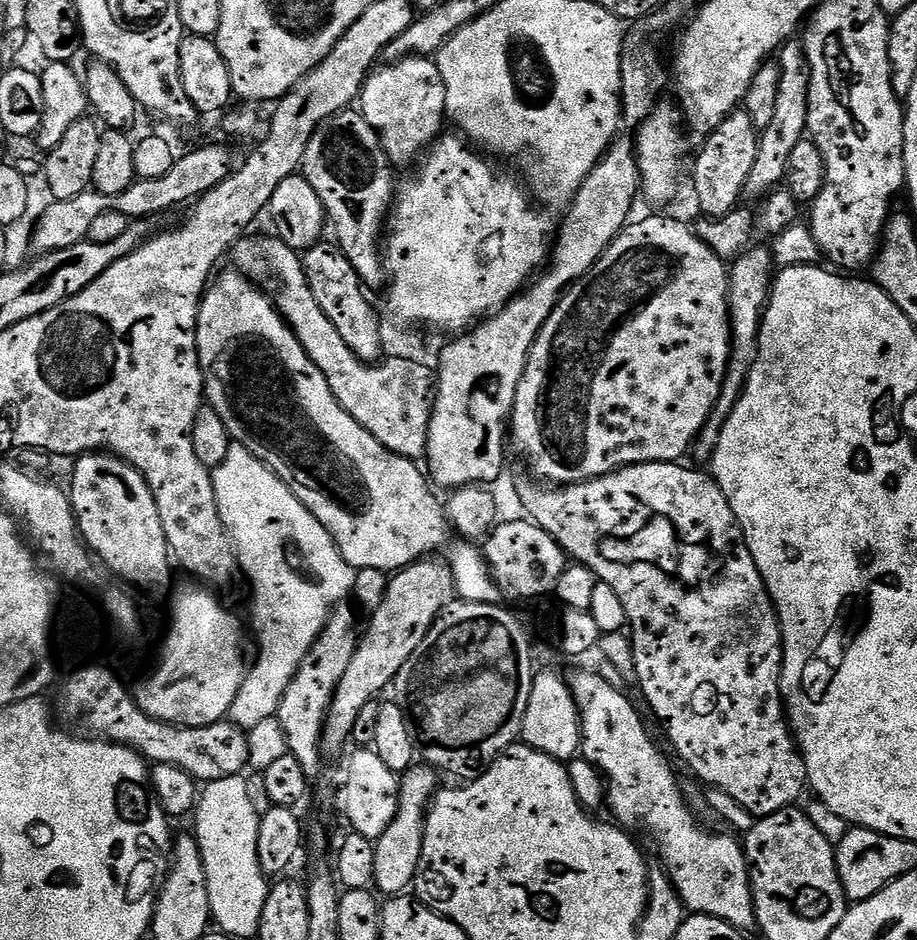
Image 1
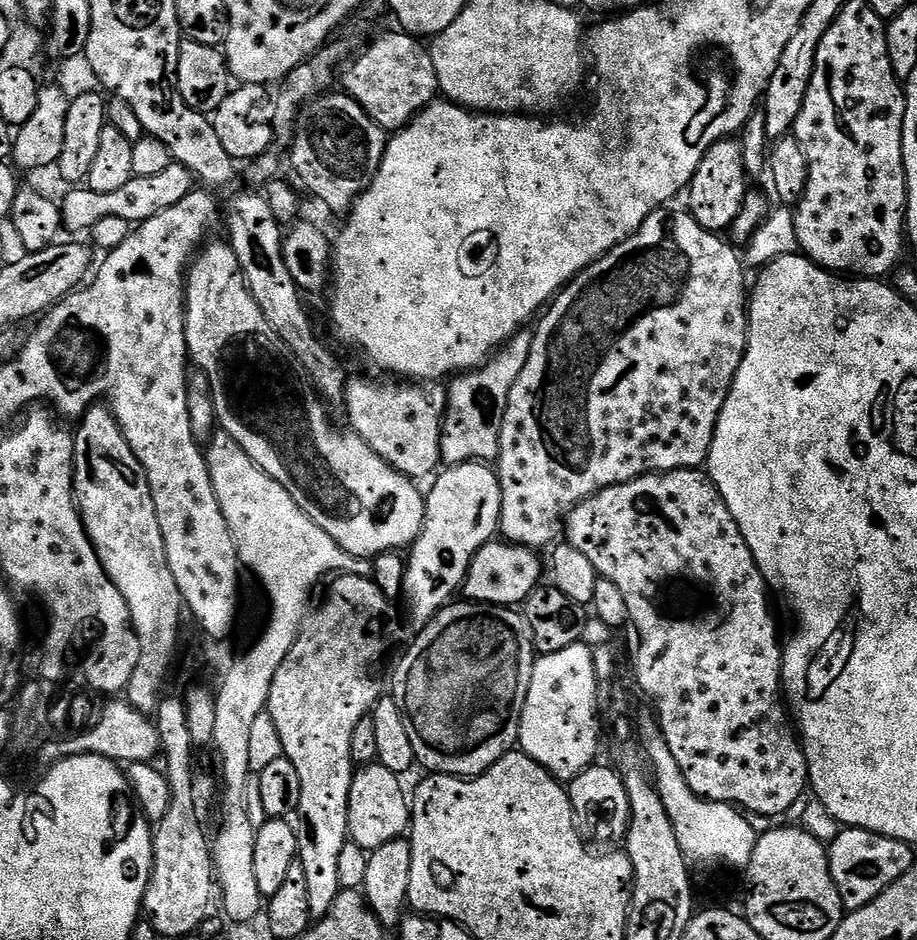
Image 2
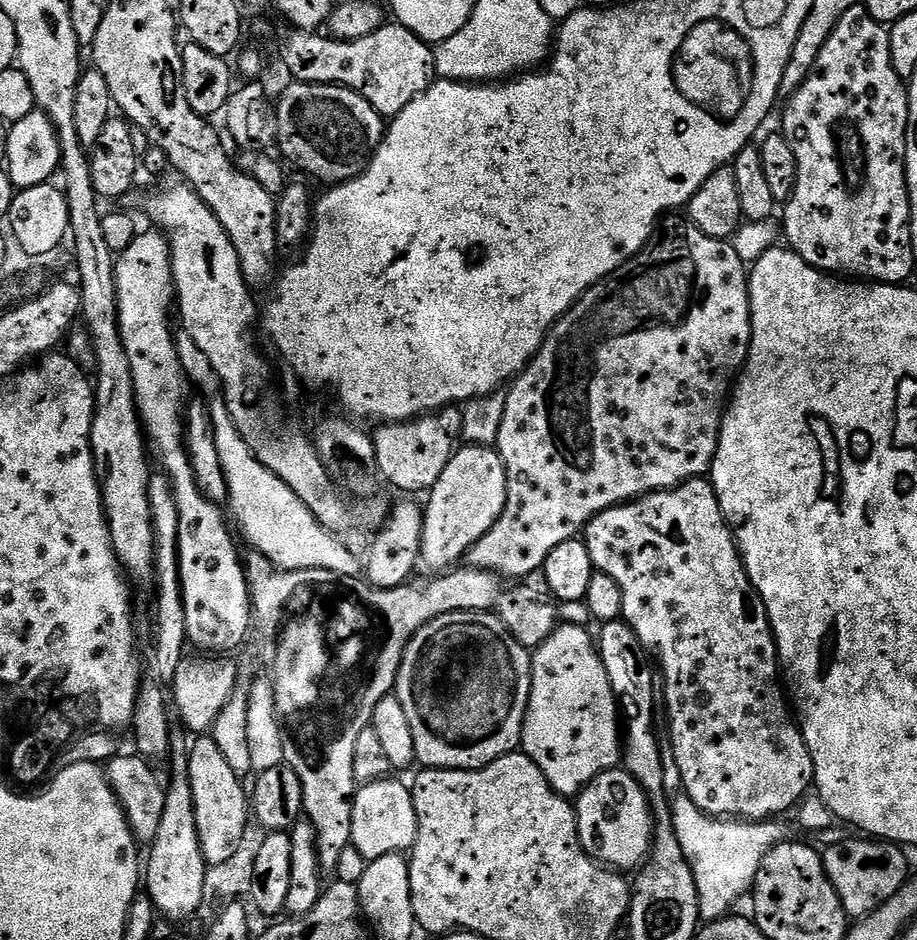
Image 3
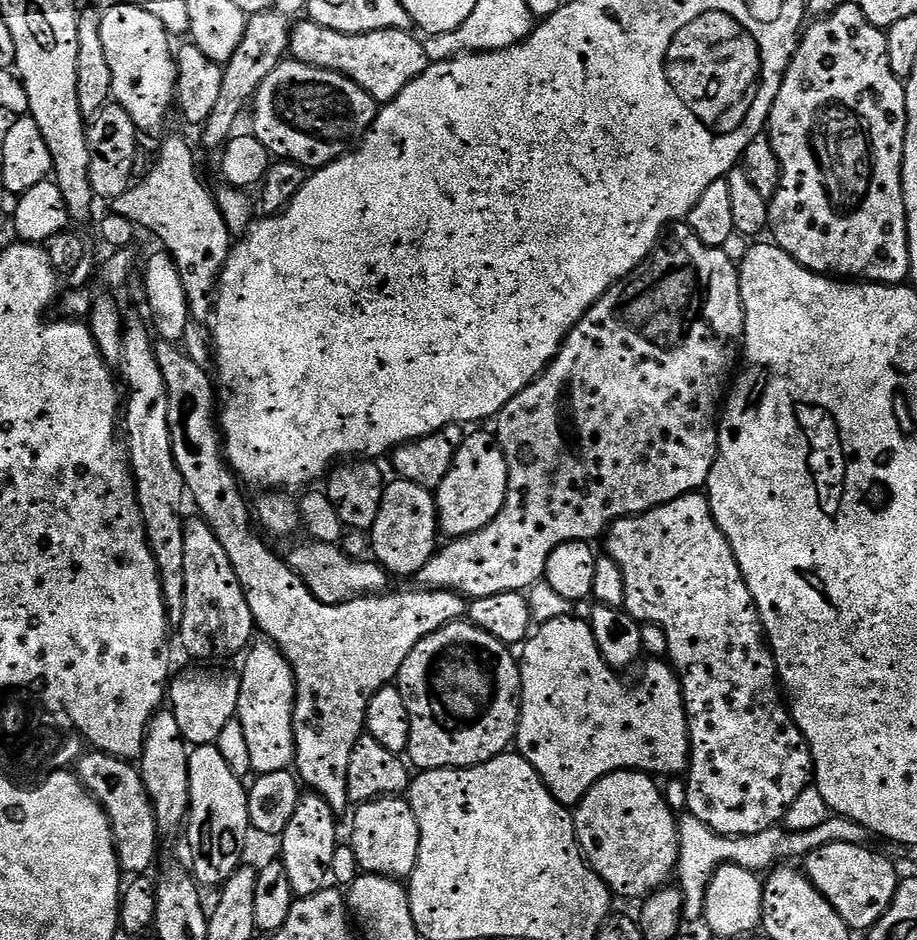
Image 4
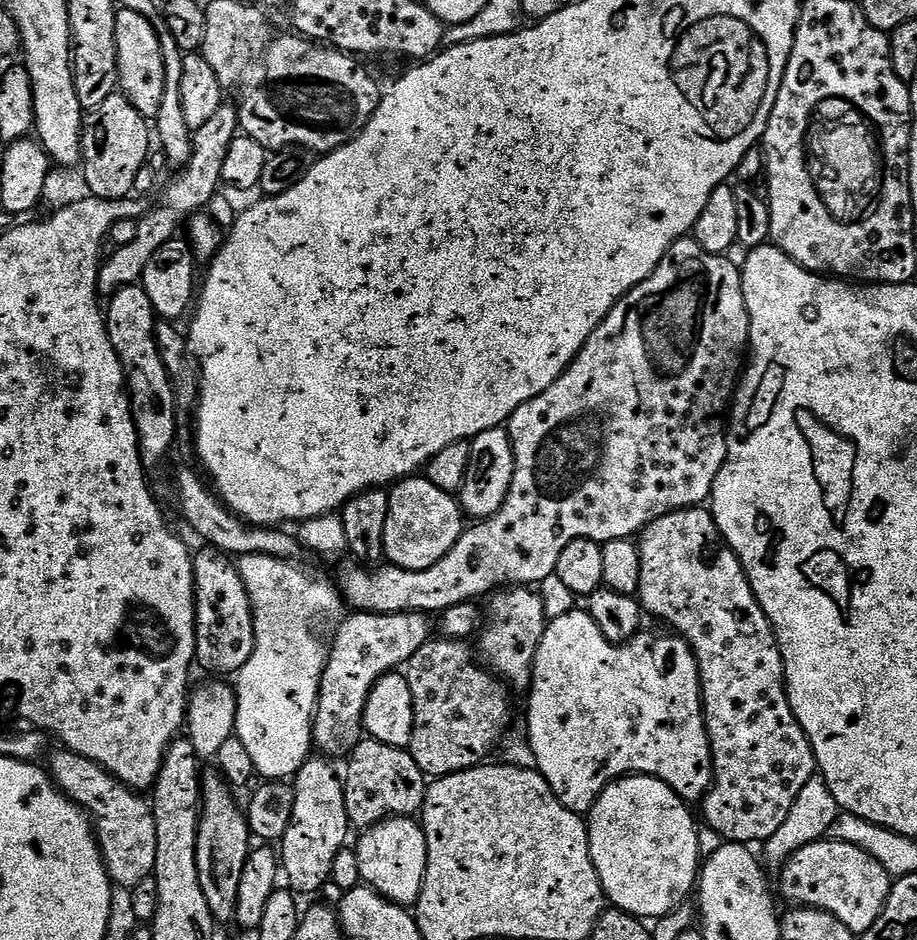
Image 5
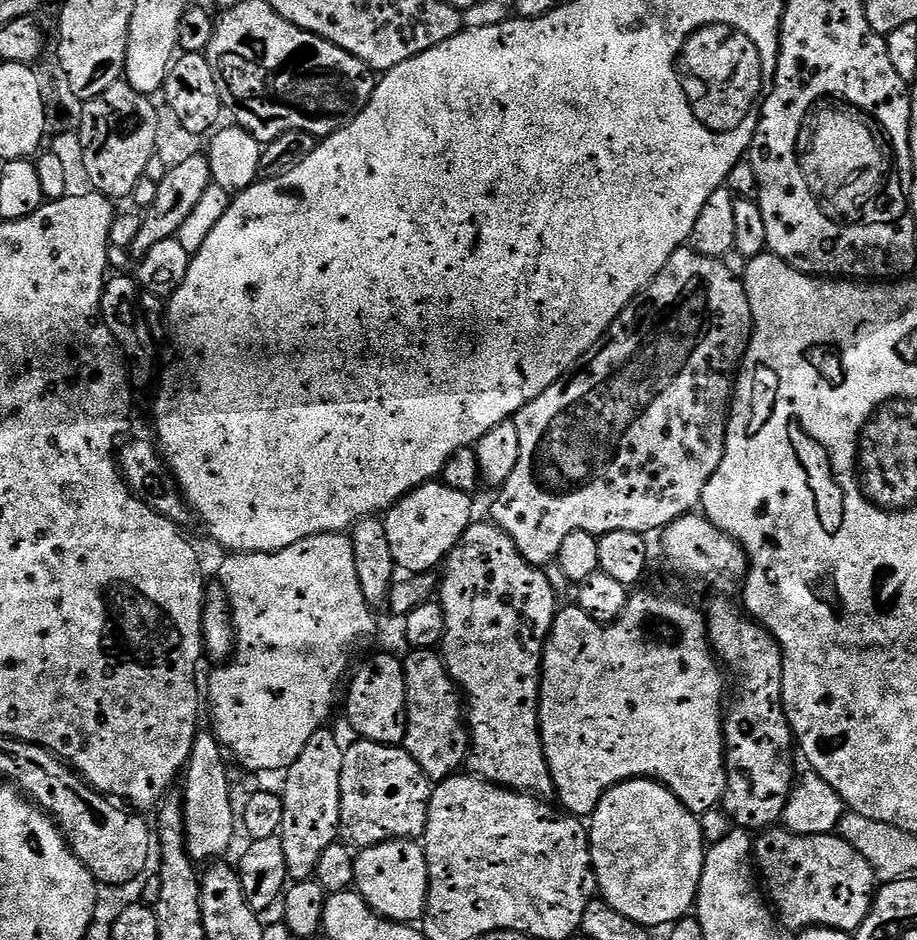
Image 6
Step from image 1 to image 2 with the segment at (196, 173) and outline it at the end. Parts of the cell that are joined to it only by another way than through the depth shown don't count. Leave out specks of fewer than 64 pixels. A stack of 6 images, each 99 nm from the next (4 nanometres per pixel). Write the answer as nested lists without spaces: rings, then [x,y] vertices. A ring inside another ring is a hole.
[[[172,162],[162,174],[151,175],[149,177],[138,177],[133,175],[126,186],[121,186],[119,190],[114,190],[110,194],[102,194],[90,190],[86,186],[73,187],[72,192],[62,201],[62,224],[65,229],[72,232],[87,233],[102,218],[126,218],[133,226],[138,226],[154,214],[162,214],[162,210],[170,210],[170,206],[175,206],[177,202],[182,202],[186,194],[194,191],[194,177],[186,166]]]

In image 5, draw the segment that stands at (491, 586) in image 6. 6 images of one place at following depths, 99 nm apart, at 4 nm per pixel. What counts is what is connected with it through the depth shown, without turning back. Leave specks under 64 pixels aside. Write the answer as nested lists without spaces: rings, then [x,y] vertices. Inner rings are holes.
[[[505,586],[491,593],[489,599],[492,601],[488,604],[488,621],[480,632],[478,659],[509,689],[532,687],[534,654],[538,652],[538,642],[542,642],[542,634],[550,619],[549,613],[544,613],[543,598],[536,592],[539,591],[528,586]]]

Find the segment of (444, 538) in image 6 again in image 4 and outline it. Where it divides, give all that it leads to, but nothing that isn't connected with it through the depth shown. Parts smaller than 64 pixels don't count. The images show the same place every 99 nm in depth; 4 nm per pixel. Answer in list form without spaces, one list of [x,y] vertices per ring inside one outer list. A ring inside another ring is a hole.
[[[399,478],[385,483],[382,494],[382,506],[378,518],[370,530],[372,552],[376,563],[381,564],[393,577],[415,577],[417,572],[436,555],[438,543],[436,536],[440,532],[440,511],[436,508],[435,495],[429,489],[418,486],[409,480]]]

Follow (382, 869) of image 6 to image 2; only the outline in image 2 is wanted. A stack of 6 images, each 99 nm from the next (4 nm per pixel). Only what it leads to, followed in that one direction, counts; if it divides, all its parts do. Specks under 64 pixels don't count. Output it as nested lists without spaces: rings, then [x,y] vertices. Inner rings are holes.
[[[380,763],[365,764],[352,777],[350,786],[350,802],[348,803],[348,835],[351,843],[362,846],[371,854],[375,848],[386,846],[386,842],[401,839],[410,828],[410,800],[400,789],[401,777],[397,773],[386,770]]]

